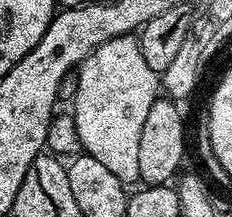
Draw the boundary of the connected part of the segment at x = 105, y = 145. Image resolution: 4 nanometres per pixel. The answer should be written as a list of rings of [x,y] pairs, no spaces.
[[[134,35],[116,36],[100,44],[84,63],[79,66],[76,81],[78,88],[73,99],[72,113],[76,120],[82,149],[93,158],[100,160],[111,173],[124,184],[138,181],[139,176],[139,137],[144,119],[159,96],[159,76],[143,58],[139,41]]]

